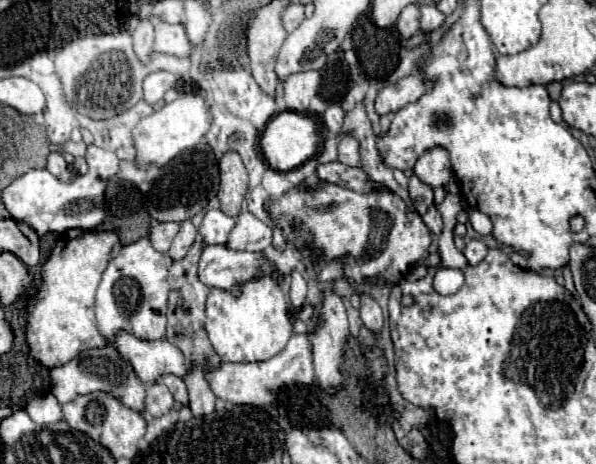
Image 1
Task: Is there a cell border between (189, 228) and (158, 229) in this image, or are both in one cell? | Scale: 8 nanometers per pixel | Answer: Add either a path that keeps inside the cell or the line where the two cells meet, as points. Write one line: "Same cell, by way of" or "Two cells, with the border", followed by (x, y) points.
Two cells, with the border (166, 254), (167, 251), (169, 251), (169, 249), (171, 248), (175, 235), (177, 235), (177, 233), (179, 232), (180, 224)

